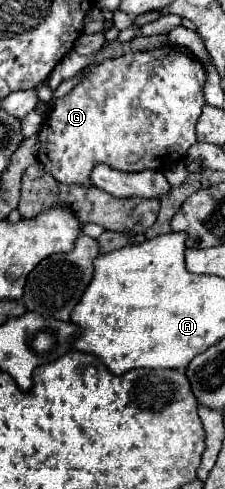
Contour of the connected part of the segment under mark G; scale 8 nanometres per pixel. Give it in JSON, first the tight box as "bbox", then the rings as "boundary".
{"bbox":[37,45,205,185],"boundary":[[[173,45],[157,47],[157,51],[135,51],[109,59],[89,71],[89,75],[65,97],[55,99],[49,117],[43,121],[39,131],[39,151],[37,161],[49,175],[59,183],[71,185],[91,185],[91,169],[99,163],[109,165],[117,171],[145,171],[145,169],[165,169],[187,157],[189,147],[195,139],[195,125],[205,105],[205,69],[203,65],[179,51]]]}

